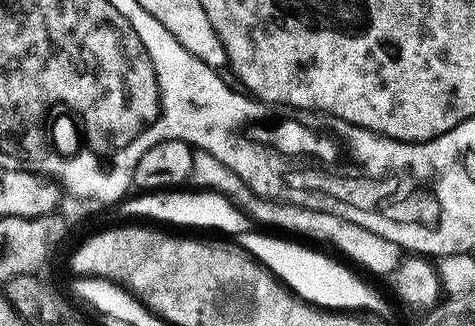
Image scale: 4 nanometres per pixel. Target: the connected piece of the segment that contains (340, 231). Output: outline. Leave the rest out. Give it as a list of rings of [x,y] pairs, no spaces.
[[[206,155],[200,156],[193,163],[190,184],[200,190],[211,190],[226,195],[251,218],[252,222],[276,225],[279,229],[288,229],[291,233],[300,233],[301,236],[312,237],[315,241],[324,241],[325,244],[340,249],[344,258],[352,257],[357,264],[364,265],[371,273],[390,275],[400,263],[401,250],[399,246],[389,243],[389,239],[381,239],[381,235],[373,235],[373,231],[365,231],[365,227],[357,227],[357,223],[349,223],[349,219],[341,219],[325,211],[313,211],[300,205],[289,205],[259,197],[240,177],[236,177],[225,163]]]

